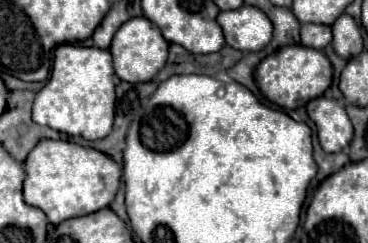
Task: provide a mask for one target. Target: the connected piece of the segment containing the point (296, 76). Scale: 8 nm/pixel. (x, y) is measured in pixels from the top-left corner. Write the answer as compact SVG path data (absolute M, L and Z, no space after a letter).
M305 45L281 47L279 51L267 55L255 69L255 81L263 97L283 109L303 107L307 105L309 99L323 95L323 91L331 85L331 77L333 77L333 69L325 53Z

